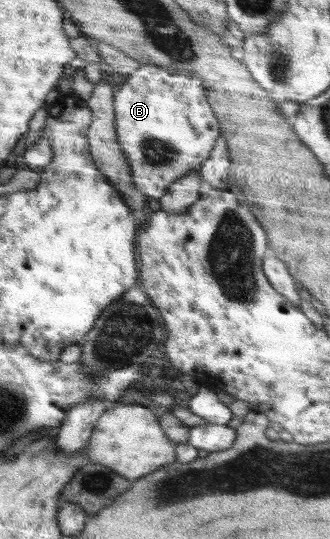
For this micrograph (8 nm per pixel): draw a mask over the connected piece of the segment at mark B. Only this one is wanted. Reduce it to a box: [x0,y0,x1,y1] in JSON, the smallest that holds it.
[113,64,219,199]

